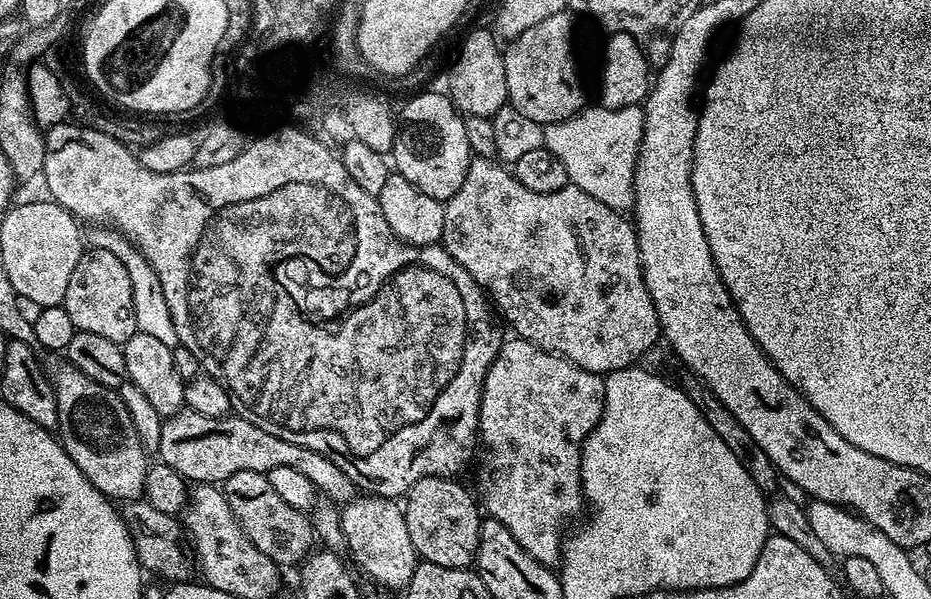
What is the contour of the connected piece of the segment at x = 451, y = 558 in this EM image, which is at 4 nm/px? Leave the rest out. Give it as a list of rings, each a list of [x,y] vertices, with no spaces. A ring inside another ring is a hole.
[[[427,476],[408,489],[402,511],[410,542],[421,561],[447,568],[473,567],[482,519],[478,500],[460,485],[461,481],[447,476]]]

